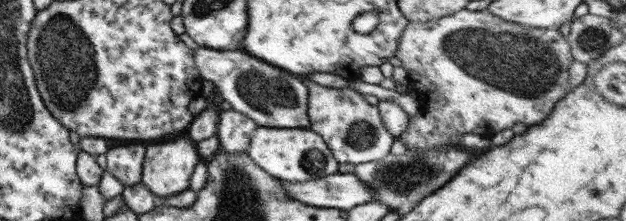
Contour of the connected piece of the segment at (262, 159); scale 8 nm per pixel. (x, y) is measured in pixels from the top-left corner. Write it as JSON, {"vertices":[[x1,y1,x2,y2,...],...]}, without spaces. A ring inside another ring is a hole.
{"vertices":[[256,127,250,136,246,153,253,160,253,164,263,168,278,181,305,182,338,172,338,163,324,140,309,128]]}

